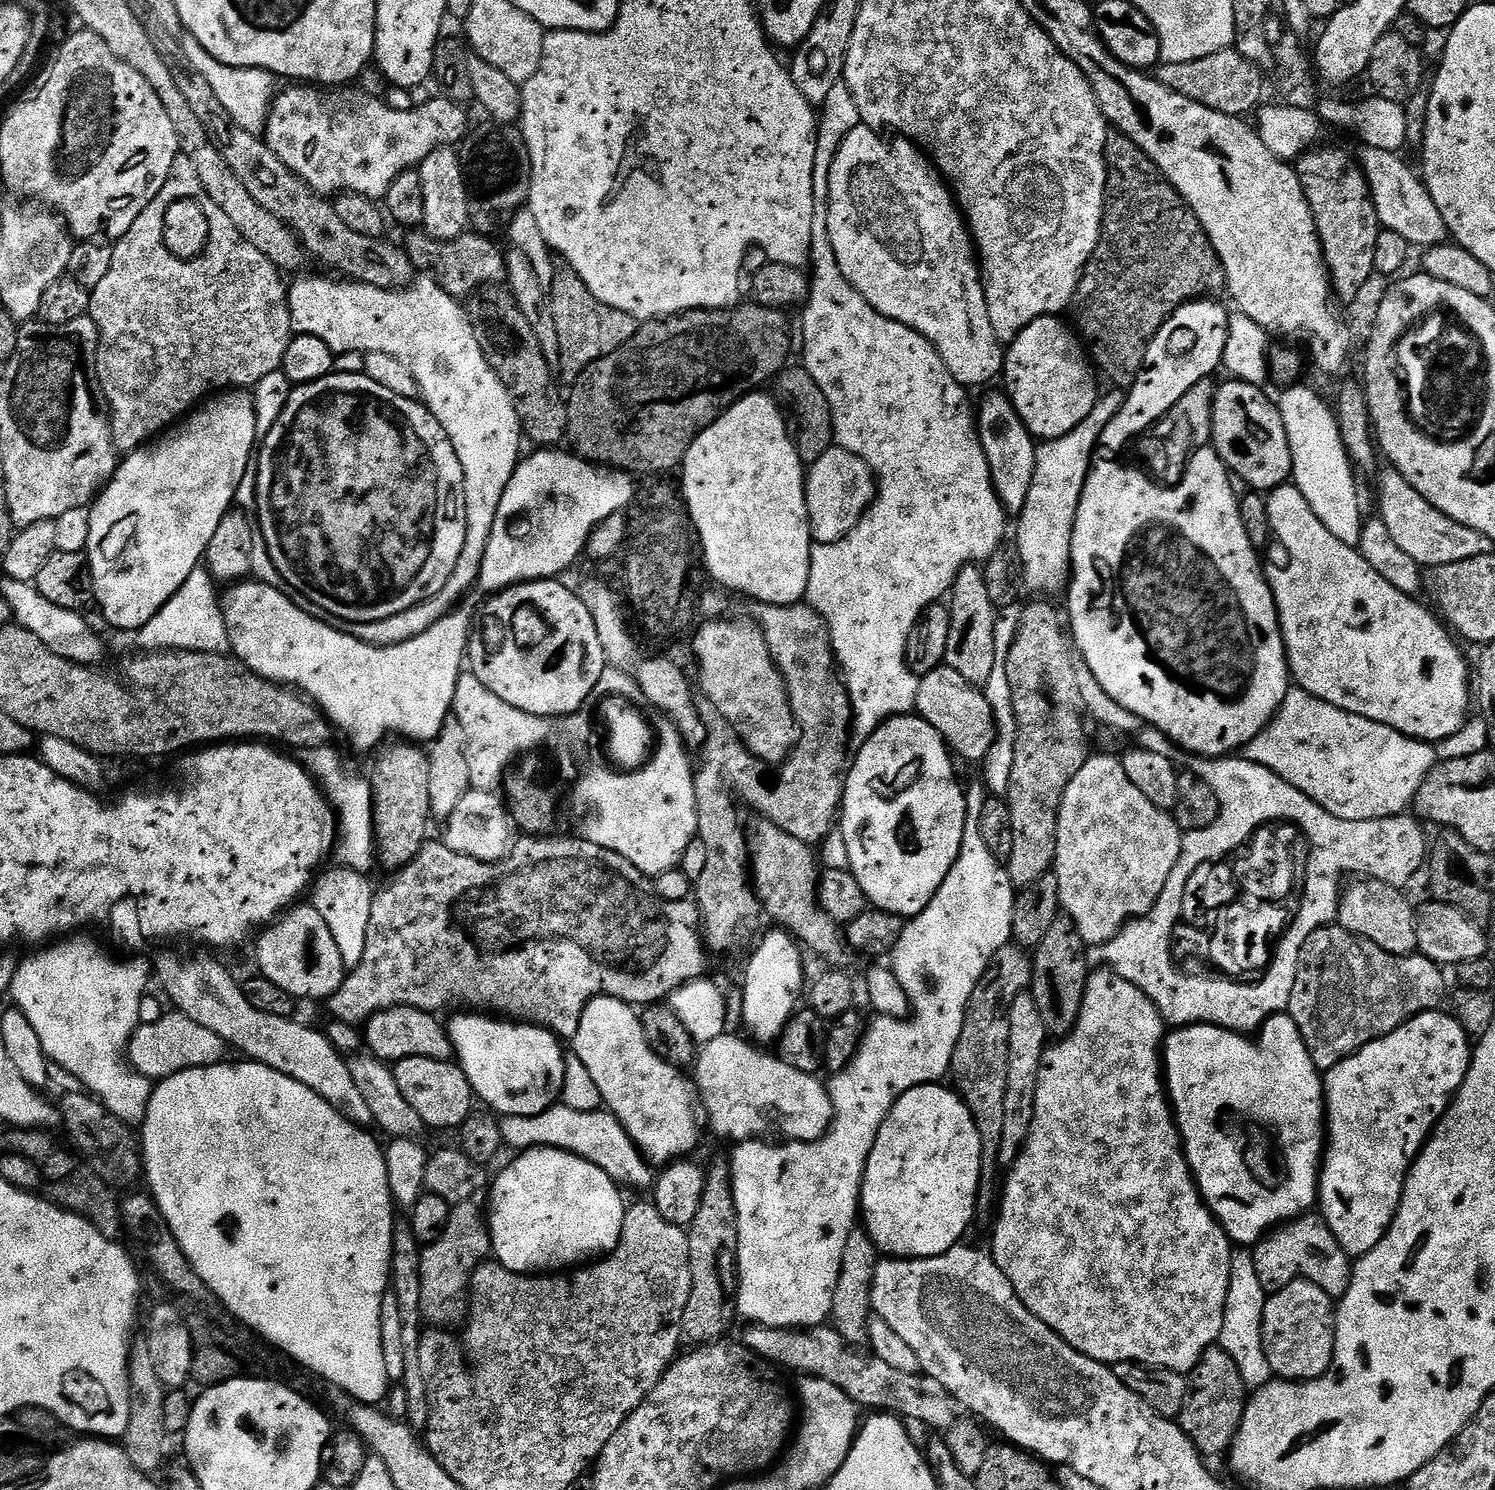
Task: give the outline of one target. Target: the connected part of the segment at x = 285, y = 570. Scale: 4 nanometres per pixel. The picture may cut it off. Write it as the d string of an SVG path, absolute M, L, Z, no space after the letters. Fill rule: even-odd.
M333 371L331 376L323 376L321 380L295 385L280 417L259 445L254 476L255 472L254 516L257 516L255 519L263 547L264 544L268 547L268 556L280 571L281 578L289 584L287 587L297 597L311 598L322 604L322 613L329 617L350 622L378 622L399 612L416 610L420 603L434 597L447 583L451 583L468 533L465 474L446 430L442 430L438 418L434 418L432 411L419 399L411 400L402 394L394 394L394 390L386 390L386 386L378 386L378 382L358 372Z

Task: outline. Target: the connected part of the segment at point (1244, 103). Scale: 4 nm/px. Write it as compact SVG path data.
M1235 47L1222 50L1218 54L1210 54L1206 58L1198 58L1194 62L1161 63L1155 69L1154 76L1162 82L1162 86L1194 102L1200 102L1202 106L1208 106L1210 110L1241 118L1247 117L1247 112L1261 103L1259 100L1264 96L1266 80L1265 73L1258 66L1254 66L1254 62L1246 62L1246 58L1242 58L1242 54L1238 54Z

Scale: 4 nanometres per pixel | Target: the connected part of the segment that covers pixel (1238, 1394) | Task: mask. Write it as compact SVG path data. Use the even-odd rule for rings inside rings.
M1213 1346L1204 1351L1202 1358L1190 1373L1188 1400L1178 1417L1180 1429L1188 1435L1201 1457L1216 1456L1231 1447L1232 1439L1240 1428L1240 1418L1246 1403L1246 1387L1238 1366L1222 1347Z

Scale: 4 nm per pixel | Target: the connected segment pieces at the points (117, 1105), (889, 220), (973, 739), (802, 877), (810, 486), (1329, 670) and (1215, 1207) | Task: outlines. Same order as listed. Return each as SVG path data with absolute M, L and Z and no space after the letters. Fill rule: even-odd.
M76 938L61 939L56 942L61 944L53 943L48 946L53 948L45 947L40 950L45 952L30 957L25 964L23 961L14 974L11 999L16 999L13 1000L15 1007L26 1014L26 1018L30 1018L34 1034L38 1034L38 1042L42 1042L42 1050L51 1063L70 1070L70 1074L82 1081L85 1089L97 1100L101 1100L123 1124L143 1125L154 1084L128 1063L125 1053L132 1035L141 1025L139 1007L149 991L150 964L144 960L115 960L114 957L107 956L92 940L72 939Z
M859 127L850 130L846 136L846 142L838 148L838 154L834 156L834 166L830 166L830 194L828 195L828 229L830 230L830 242L834 242L834 254L838 258L838 266L842 274L886 318L890 318L899 324L905 324L907 328L914 329L918 334L922 334L938 350L946 370L954 374L954 378L965 389L973 390L979 384L988 384L992 379L999 377L1004 371L1004 361L1006 359L1005 349L1002 341L994 334L994 326L990 326L990 314L986 306L986 294L980 281L980 265L974 247L971 231L945 181L939 172L936 171L931 160L925 153L921 152L911 140L903 138L893 139L893 144L888 140L883 140L881 133L875 128Z
M947 666L927 673L920 681L915 711L938 734L944 736L949 749L964 760L983 761L996 740L996 715L983 691L958 672ZM960 755L960 756L959 756Z
M760 822L756 837L753 835L750 840L750 880L767 919L769 916L777 920L781 929L791 933L807 951L809 948L814 955L821 956L828 963L825 965L844 966L849 952L846 932L821 907L818 895L821 875L822 865L813 845L794 838L777 824Z
M833 446L818 458L818 462L807 465L804 477L806 510L815 543L834 543L850 534L858 526L864 512L877 495L877 481L874 471L862 457L846 449Z
M1295 483L1281 484L1280 487L1267 493L1266 499L1272 536L1275 543L1277 540L1284 547L1285 554L1288 555L1288 565L1284 569L1269 567L1266 575L1269 584L1272 585L1284 648L1288 651L1288 671L1295 687L1306 690L1322 702L1330 702L1330 706L1338 706L1350 714L1370 718L1370 722L1382 722L1382 726L1390 726L1415 740L1437 742L1436 740L1448 740L1451 736L1458 735L1468 720L1470 662L1468 664L1464 658L1464 654L1459 648L1461 645L1458 643L1457 637L1450 631L1449 625L1427 603L1425 603L1426 605L1419 604L1421 602L1419 599L1407 596L1402 590L1390 586L1390 582L1386 582L1386 578L1382 578L1382 574L1378 574L1378 570L1374 570L1374 566L1370 566L1370 562L1366 562L1366 558L1362 558L1362 554L1353 545L1334 538L1334 534L1330 534L1330 530L1326 530L1326 526L1322 526L1318 514L1314 514L1314 510L1310 510L1310 502L1306 502L1302 490L1298 490Z
M1291 1016L1270 1017L1253 1036L1213 1024L1177 1027L1164 1037L1162 1075L1200 1197L1233 1245L1255 1246L1272 1229L1317 1207L1326 1147L1324 1081Z

